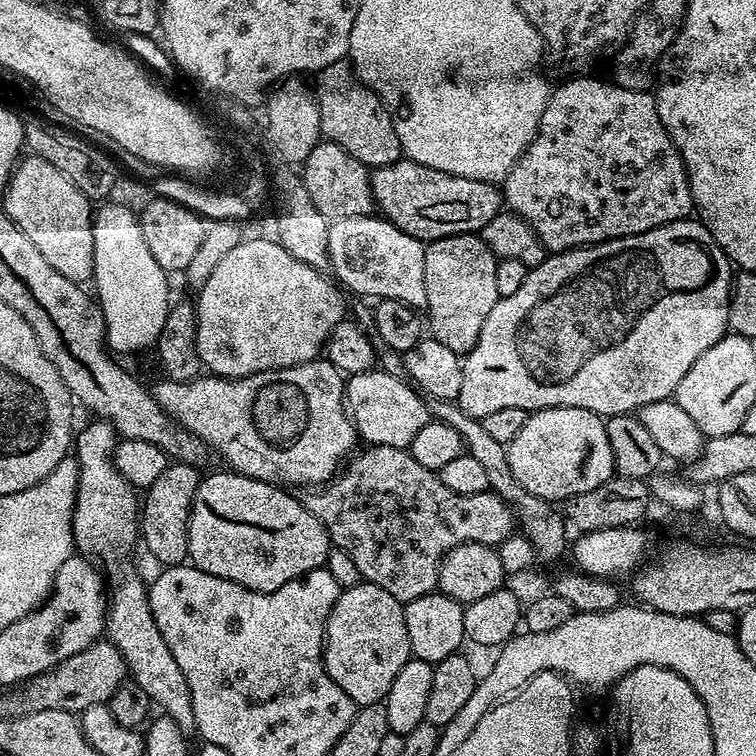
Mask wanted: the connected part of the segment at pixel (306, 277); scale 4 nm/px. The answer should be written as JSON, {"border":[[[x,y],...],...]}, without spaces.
{"border":[[[270,239],[242,242],[242,246],[234,246],[230,254],[223,256],[214,274],[210,274],[198,290],[200,297],[195,297],[196,354],[211,375],[231,380],[317,359],[334,326],[345,319],[343,295],[345,293],[323,271],[294,258]]]}

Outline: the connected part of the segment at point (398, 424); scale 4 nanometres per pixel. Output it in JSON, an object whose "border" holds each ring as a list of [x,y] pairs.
{"border":[[[373,370],[348,376],[344,386],[344,408],[365,445],[411,449],[422,426],[430,423],[430,404],[403,375]]]}

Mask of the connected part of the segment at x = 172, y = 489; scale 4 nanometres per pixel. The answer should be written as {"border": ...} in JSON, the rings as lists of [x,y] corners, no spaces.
{"border":[[[172,462],[143,493],[138,532],[142,537],[142,544],[148,547],[149,554],[160,566],[182,564],[189,559],[188,523],[201,479],[202,472],[197,465]]]}

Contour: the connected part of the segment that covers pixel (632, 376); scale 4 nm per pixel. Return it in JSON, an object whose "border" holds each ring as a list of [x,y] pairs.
{"border":[[[696,218],[675,220],[669,224],[663,224],[657,228],[640,232],[636,236],[620,236],[617,240],[603,240],[600,244],[590,244],[586,248],[571,248],[568,252],[545,255],[544,260],[537,268],[528,269],[526,282],[522,282],[521,288],[515,294],[501,296],[500,301],[494,306],[494,310],[490,310],[490,315],[486,317],[486,322],[482,322],[482,334],[478,334],[478,342],[463,357],[464,377],[462,378],[462,390],[460,391],[460,399],[458,401],[460,408],[467,416],[472,416],[475,420],[483,420],[486,414],[494,414],[494,410],[507,410],[510,406],[518,406],[530,414],[539,412],[542,408],[585,408],[591,412],[597,412],[601,418],[607,418],[621,414],[632,414],[650,402],[669,399],[675,393],[678,382],[682,382],[682,378],[686,378],[686,370],[690,370],[690,366],[694,366],[694,362],[698,362],[698,358],[702,358],[702,354],[706,354],[706,350],[710,350],[710,346],[714,346],[714,342],[718,342],[729,331],[728,309],[732,303],[733,283],[734,265],[732,261],[729,260],[727,254],[722,250],[722,246],[718,246],[718,242],[710,234],[708,227],[700,223],[699,219]]]}

